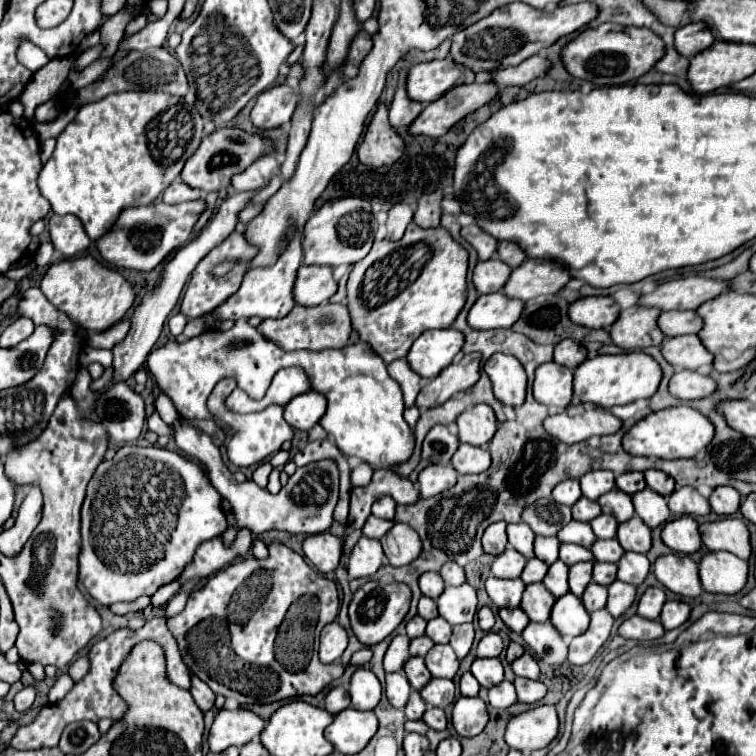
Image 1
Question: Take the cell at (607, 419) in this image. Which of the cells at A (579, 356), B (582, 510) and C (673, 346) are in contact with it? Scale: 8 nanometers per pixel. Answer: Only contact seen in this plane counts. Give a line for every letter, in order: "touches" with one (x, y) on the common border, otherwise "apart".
A: apart
B: apart
C: apart

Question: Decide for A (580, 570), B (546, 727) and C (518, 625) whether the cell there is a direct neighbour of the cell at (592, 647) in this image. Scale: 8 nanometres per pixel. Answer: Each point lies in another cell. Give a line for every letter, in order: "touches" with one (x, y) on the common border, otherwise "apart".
A: apart
B: apart
C: apart

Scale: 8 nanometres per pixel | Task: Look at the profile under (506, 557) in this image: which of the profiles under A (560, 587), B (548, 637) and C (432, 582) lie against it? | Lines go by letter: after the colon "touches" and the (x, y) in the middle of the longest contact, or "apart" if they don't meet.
A: apart
B: apart
C: apart

